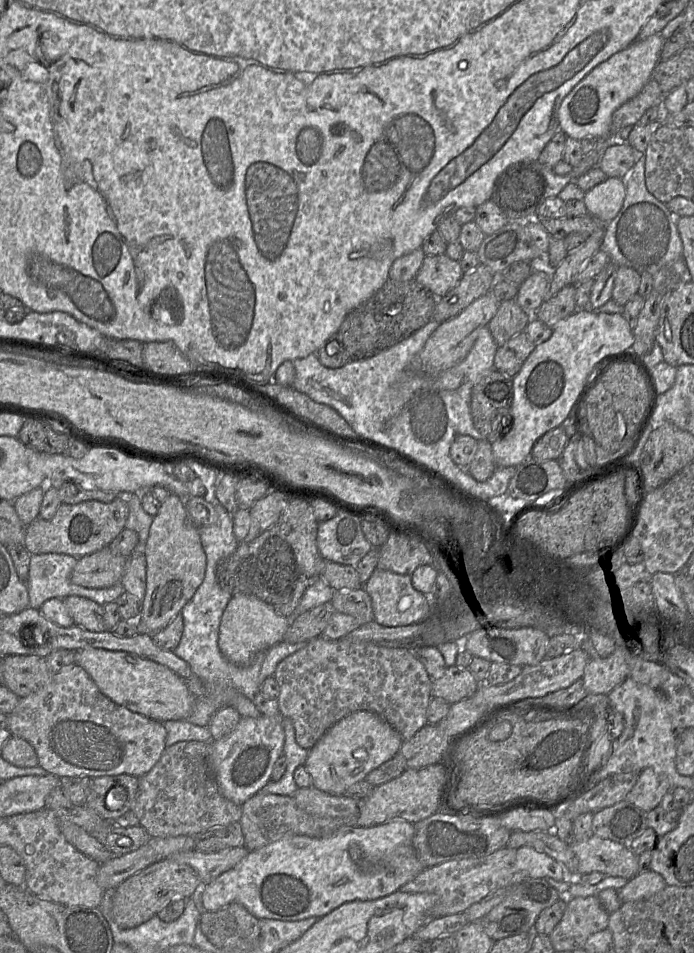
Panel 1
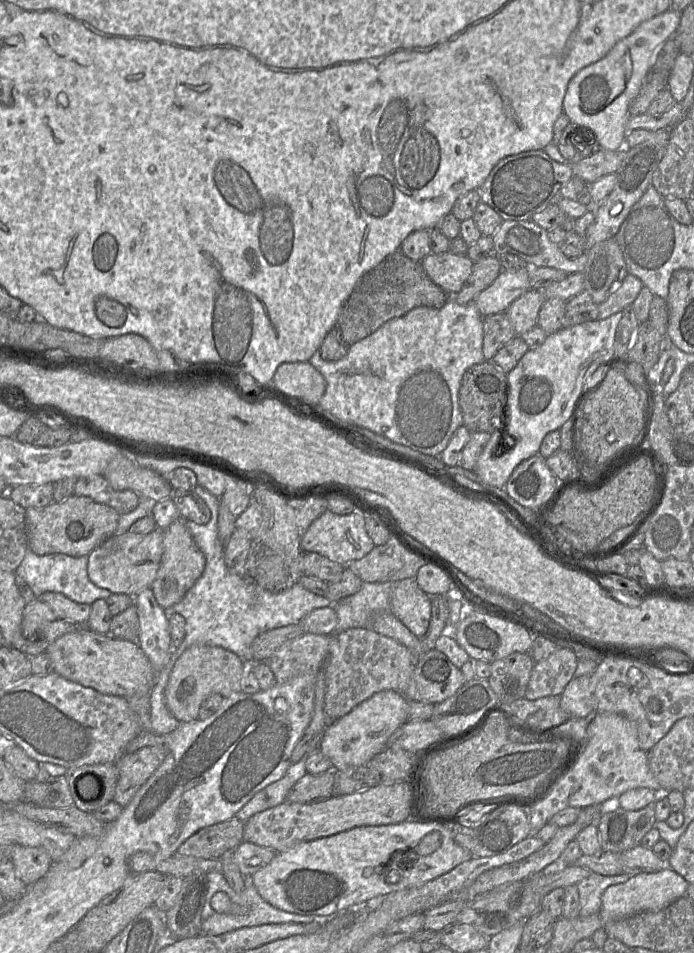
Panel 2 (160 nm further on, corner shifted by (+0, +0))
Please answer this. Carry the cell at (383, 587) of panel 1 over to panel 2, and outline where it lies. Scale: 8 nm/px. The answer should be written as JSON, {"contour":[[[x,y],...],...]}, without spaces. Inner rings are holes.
{"contour":[[[415,578],[390,583],[390,611],[413,635],[423,637],[431,618],[431,597],[419,588]]]}

